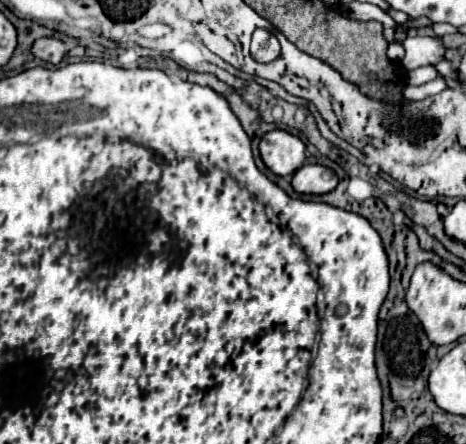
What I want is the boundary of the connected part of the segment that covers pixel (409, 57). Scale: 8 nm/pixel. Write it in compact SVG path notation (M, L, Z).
M414 36L414 38L406 38L402 42L406 56L402 60L402 64L406 66L406 70L414 70L426 64L438 64L444 58L444 44L438 36L430 38L430 36Z

